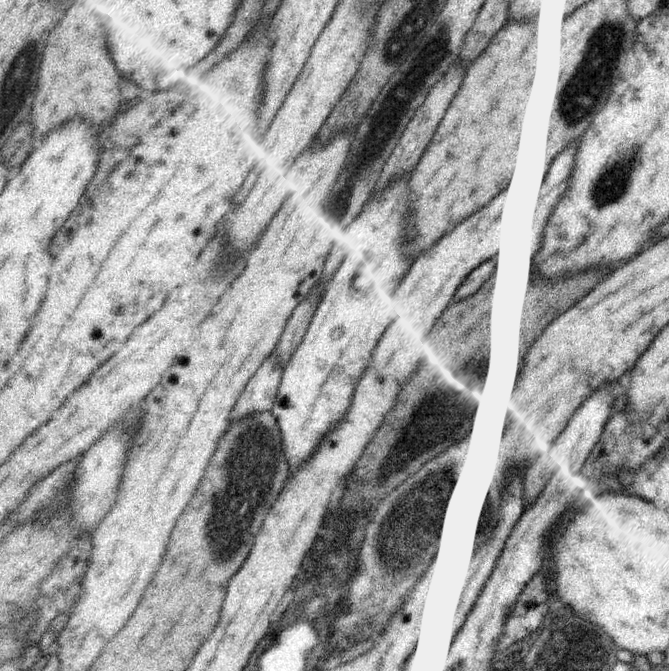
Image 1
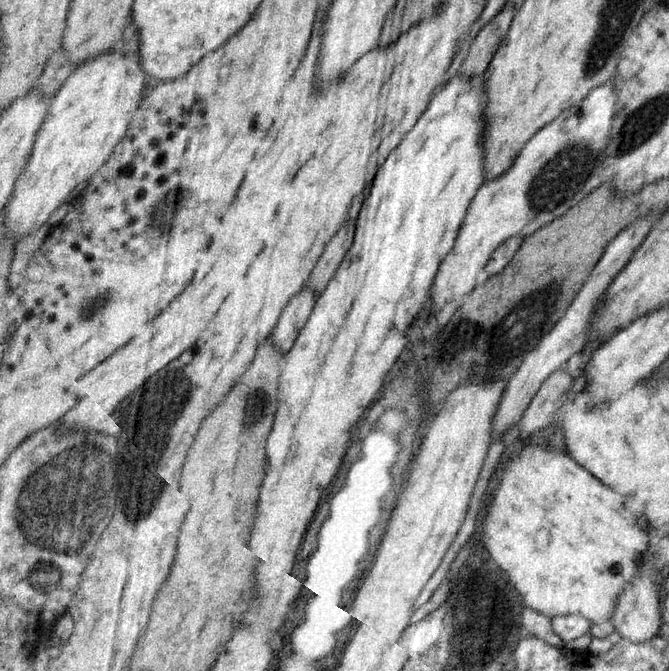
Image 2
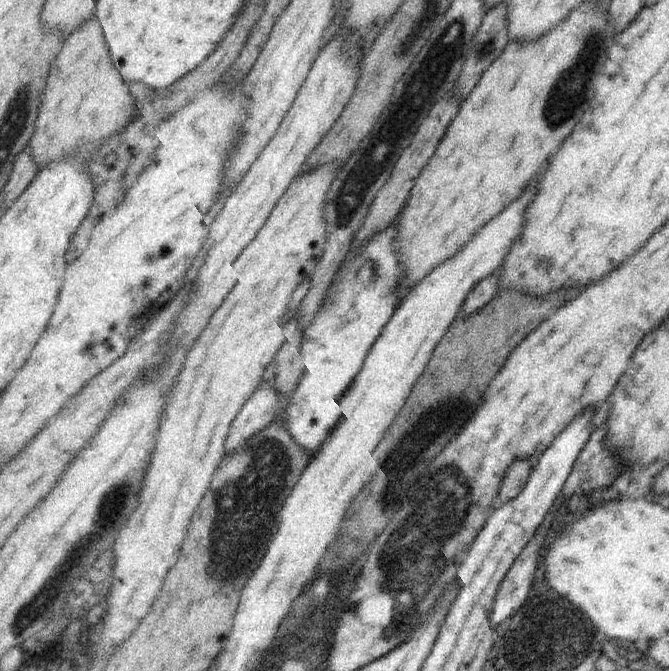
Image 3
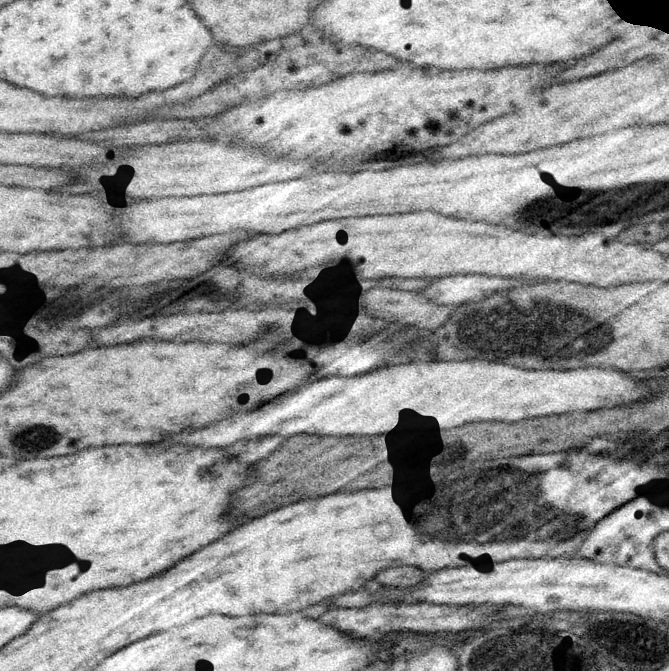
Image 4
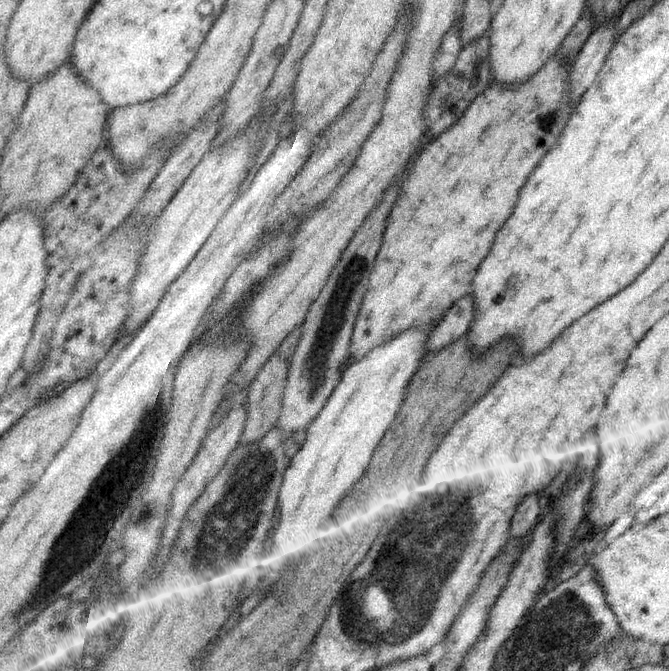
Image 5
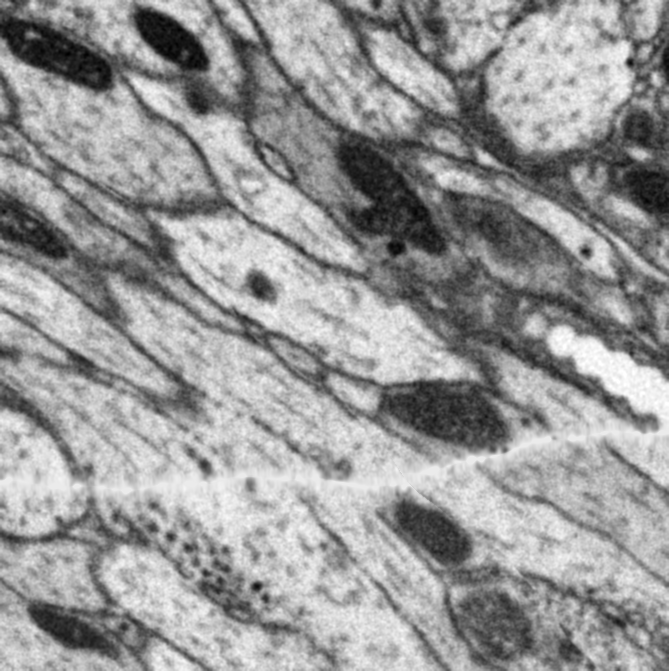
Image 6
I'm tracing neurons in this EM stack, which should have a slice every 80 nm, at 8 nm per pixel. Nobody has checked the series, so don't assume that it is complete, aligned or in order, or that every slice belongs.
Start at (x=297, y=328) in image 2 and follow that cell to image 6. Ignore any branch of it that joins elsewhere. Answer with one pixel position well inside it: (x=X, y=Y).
(x=363, y=394)

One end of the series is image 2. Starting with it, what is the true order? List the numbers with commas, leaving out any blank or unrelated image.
2, 6, 1, 3, 4, 5

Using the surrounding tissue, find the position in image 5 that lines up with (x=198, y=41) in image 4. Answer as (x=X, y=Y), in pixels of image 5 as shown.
(x=123, y=92)

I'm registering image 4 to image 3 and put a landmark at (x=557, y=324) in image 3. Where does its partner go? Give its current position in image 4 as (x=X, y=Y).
(x=228, y=536)

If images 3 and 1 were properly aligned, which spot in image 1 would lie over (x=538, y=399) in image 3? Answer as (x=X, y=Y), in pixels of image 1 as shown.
(x=544, y=404)

